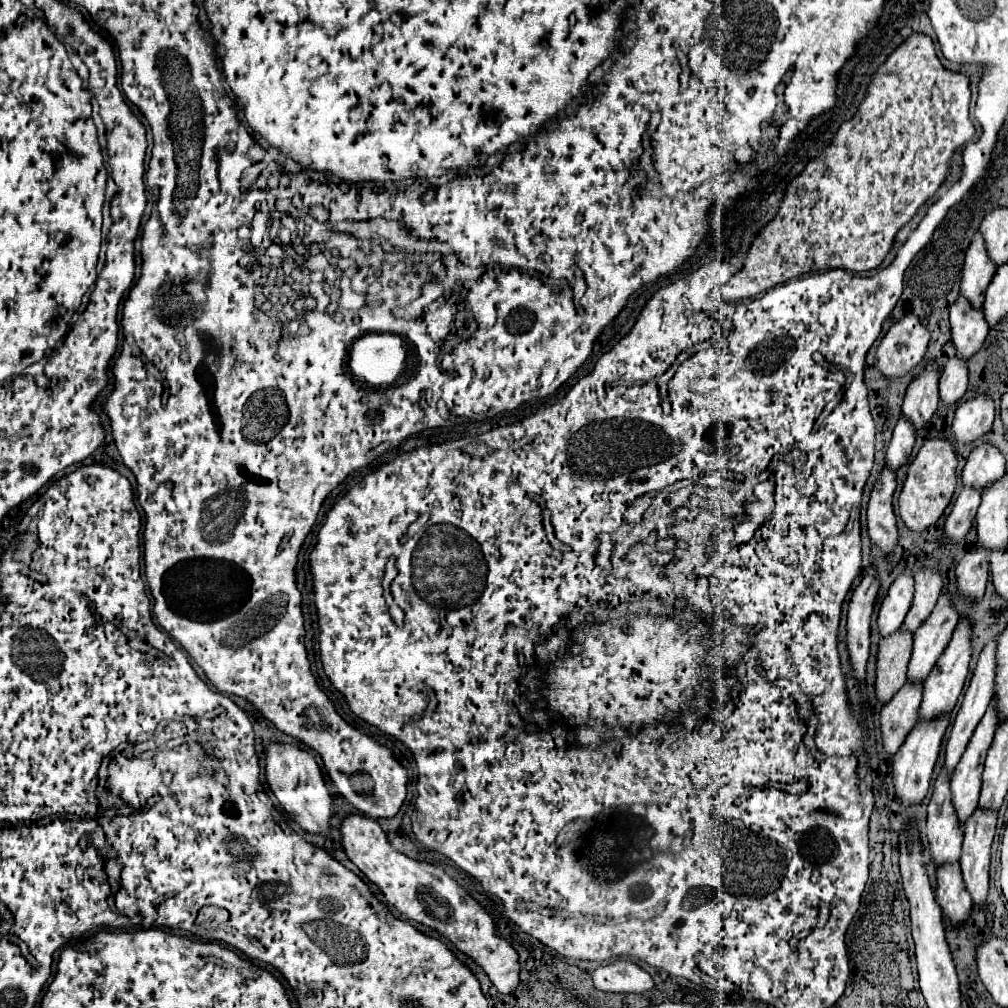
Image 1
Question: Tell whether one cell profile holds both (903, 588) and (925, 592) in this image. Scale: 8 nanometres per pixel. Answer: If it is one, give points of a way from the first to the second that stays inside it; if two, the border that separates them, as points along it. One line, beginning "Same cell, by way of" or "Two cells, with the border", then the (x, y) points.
Two cells, with the border (901, 630), (902, 623), (913, 601), (915, 591), (915, 579), (913, 576)

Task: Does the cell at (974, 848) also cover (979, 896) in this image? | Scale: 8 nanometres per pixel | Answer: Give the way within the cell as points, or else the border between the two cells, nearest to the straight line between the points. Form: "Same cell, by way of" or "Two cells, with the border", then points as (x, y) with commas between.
Same cell, by way of (982, 883)

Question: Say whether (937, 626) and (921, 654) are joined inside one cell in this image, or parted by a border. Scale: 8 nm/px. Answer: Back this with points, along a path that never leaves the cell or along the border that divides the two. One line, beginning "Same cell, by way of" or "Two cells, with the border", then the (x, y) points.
Same cell, by way of (921, 652)

